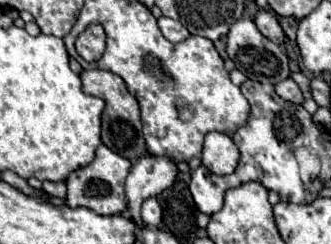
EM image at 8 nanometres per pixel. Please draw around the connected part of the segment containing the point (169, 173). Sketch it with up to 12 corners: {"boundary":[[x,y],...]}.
{"boundary":[[145,155],[125,181],[131,217],[177,181],[177,161]]}

